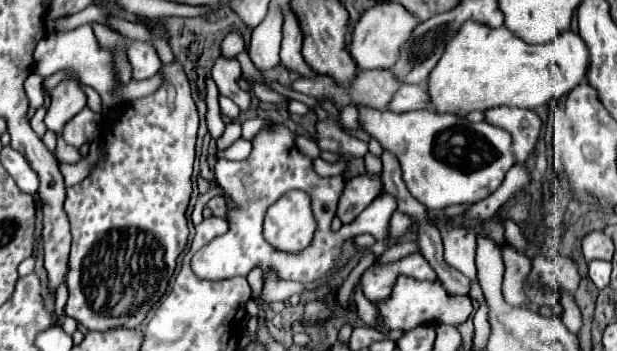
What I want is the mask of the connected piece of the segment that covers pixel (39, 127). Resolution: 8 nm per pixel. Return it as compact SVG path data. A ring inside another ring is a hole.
M41 107L41 109L37 109L37 113L35 113L33 119L31 119L31 129L33 129L41 139L43 139L43 135L47 133L47 127L45 127L43 119L45 119L45 109Z

